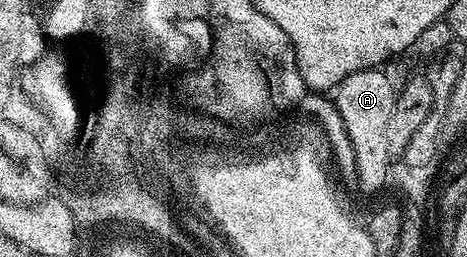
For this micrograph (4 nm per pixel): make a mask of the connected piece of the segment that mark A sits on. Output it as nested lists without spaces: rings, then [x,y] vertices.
[[[380,68],[355,71],[351,75],[347,75],[347,79],[343,79],[332,94],[335,110],[342,117],[343,126],[347,129],[347,135],[351,139],[351,147],[353,148],[352,168],[355,172],[357,171],[358,183],[369,193],[375,192],[376,189],[383,188],[384,190],[391,177],[391,158],[387,151],[387,119],[391,116],[391,107],[393,100],[397,97],[397,89],[395,84],[393,85],[392,79],[381,72],[385,71]]]

